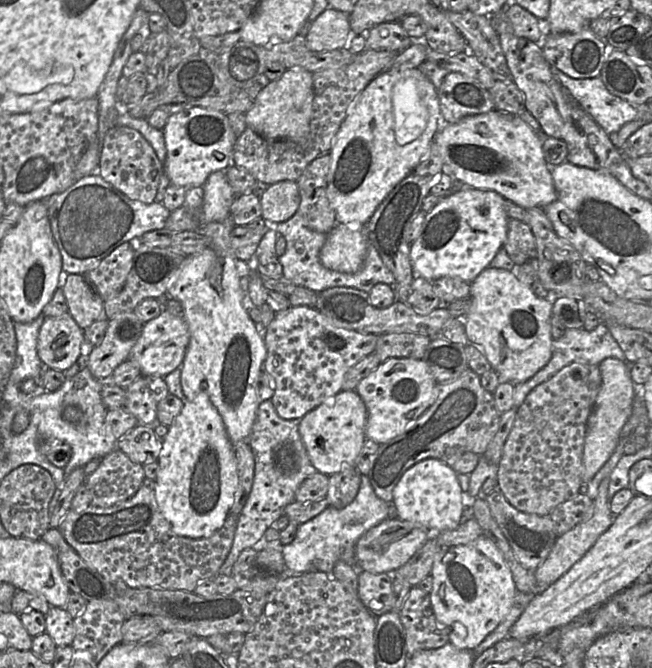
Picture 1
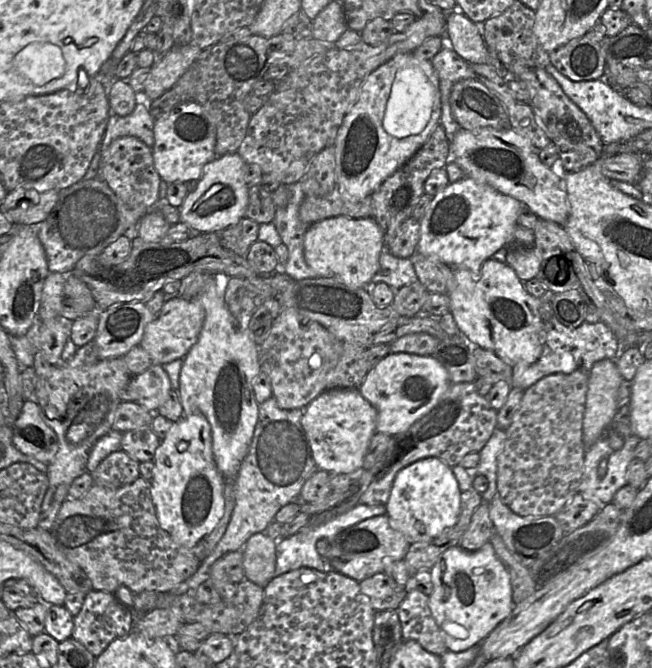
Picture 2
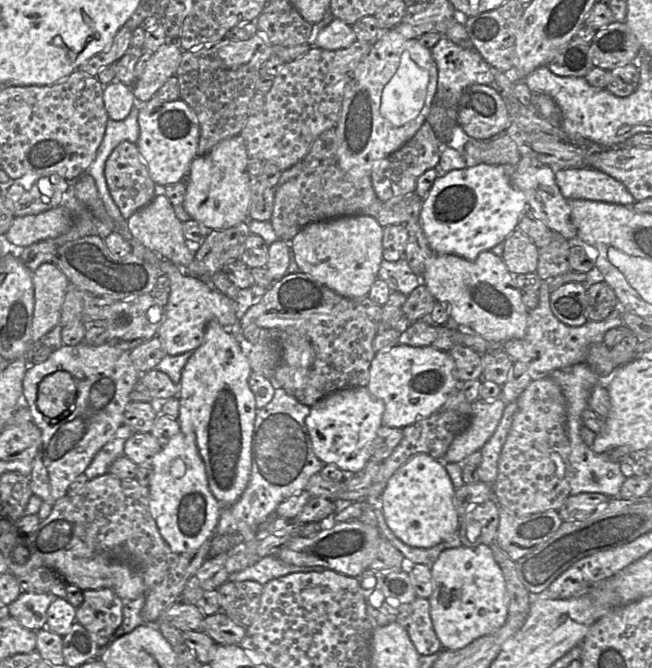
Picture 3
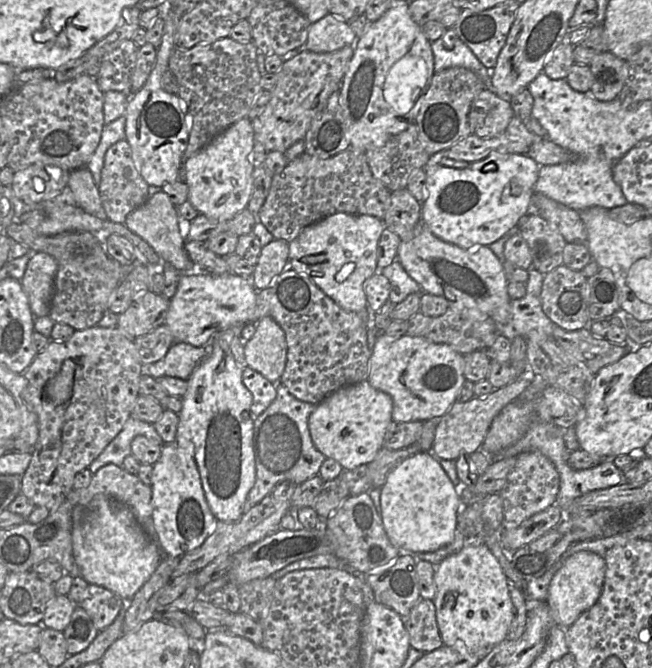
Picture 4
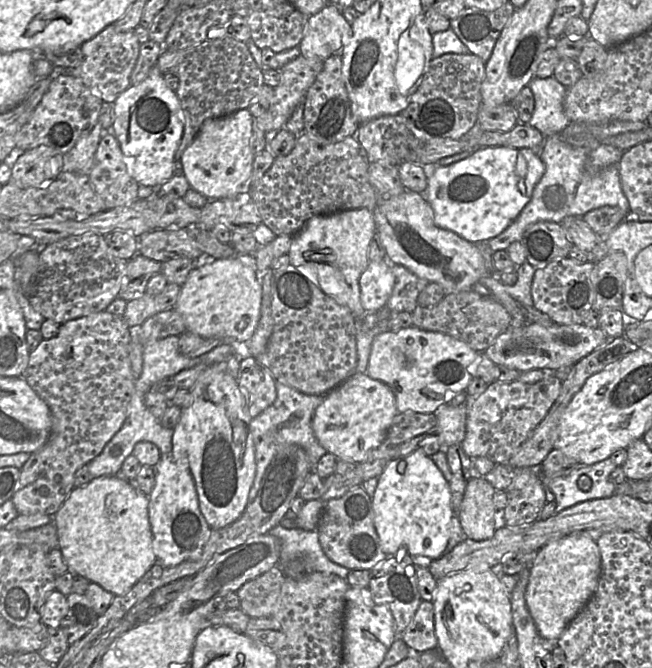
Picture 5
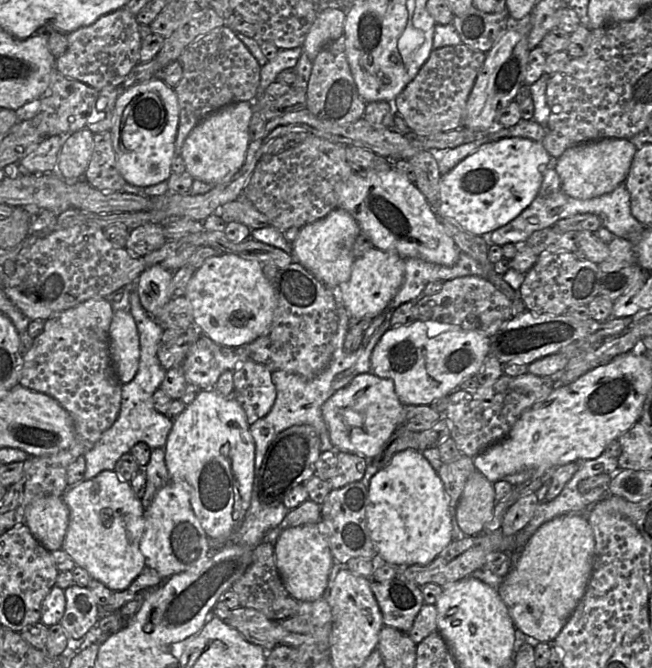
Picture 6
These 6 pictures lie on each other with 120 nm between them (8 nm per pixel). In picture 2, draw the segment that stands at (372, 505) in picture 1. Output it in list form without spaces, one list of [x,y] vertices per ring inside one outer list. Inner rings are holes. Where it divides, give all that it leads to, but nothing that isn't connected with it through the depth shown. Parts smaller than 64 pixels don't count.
[[[358,504],[351,510],[336,516],[335,518],[324,524],[318,526],[310,526],[308,522],[307,525],[301,528],[301,530],[297,533],[292,534],[287,538],[278,539],[276,543],[276,567],[274,575],[278,576],[301,567],[314,568],[319,571],[334,570],[330,564],[328,565],[327,563],[325,563],[324,559],[318,553],[316,548],[316,543],[318,542],[318,540],[327,539],[331,544],[331,541],[334,539],[334,537],[344,529],[368,518],[385,514],[385,505],[369,506],[365,504]]]

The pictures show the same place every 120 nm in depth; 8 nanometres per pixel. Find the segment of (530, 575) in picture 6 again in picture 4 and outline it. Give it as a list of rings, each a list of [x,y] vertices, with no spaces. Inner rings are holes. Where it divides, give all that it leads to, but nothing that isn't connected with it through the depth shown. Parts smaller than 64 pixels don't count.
[[[587,550],[566,554],[557,565],[549,588],[546,604],[552,624],[569,628],[578,617],[590,609],[599,599],[604,583],[605,560],[602,556]]]

